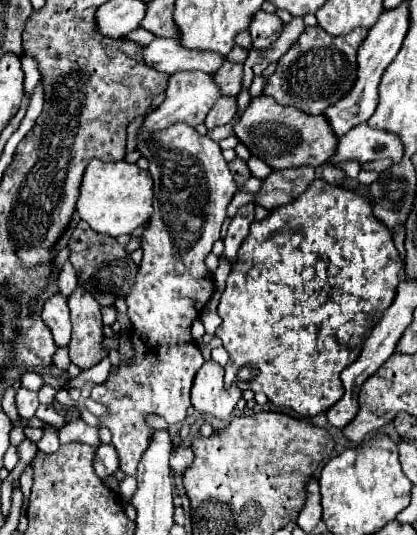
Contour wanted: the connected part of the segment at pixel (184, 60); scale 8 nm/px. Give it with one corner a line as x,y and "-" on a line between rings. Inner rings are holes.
155,38
143,52
145,64
167,74
175,74
179,70
201,70
207,74
215,74
225,56
213,52
199,52
181,46
179,38

